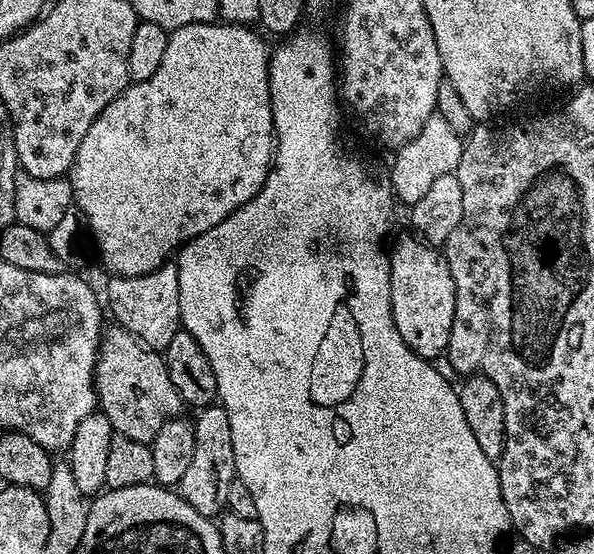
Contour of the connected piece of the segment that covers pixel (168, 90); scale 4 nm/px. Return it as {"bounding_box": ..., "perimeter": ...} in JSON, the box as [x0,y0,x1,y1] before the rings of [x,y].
{"bounding_box":[69,23,275,277],"perimeter":[[[208,23],[205,25],[190,25],[168,32],[165,43],[165,56],[157,72],[149,75],[149,79],[128,84],[127,88],[93,119],[93,127],[85,131],[85,139],[81,139],[81,147],[77,147],[75,162],[71,165],[69,180],[74,204],[83,213],[87,221],[90,240],[99,248],[99,257],[108,269],[108,274],[116,277],[132,277],[145,275],[149,271],[168,264],[167,257],[183,248],[187,242],[197,235],[209,231],[209,227],[217,227],[217,223],[224,221],[237,207],[249,203],[253,195],[261,191],[268,173],[273,168],[273,150],[275,148],[275,124],[271,110],[271,92],[269,91],[269,45],[262,41],[254,28],[246,24]]]}

